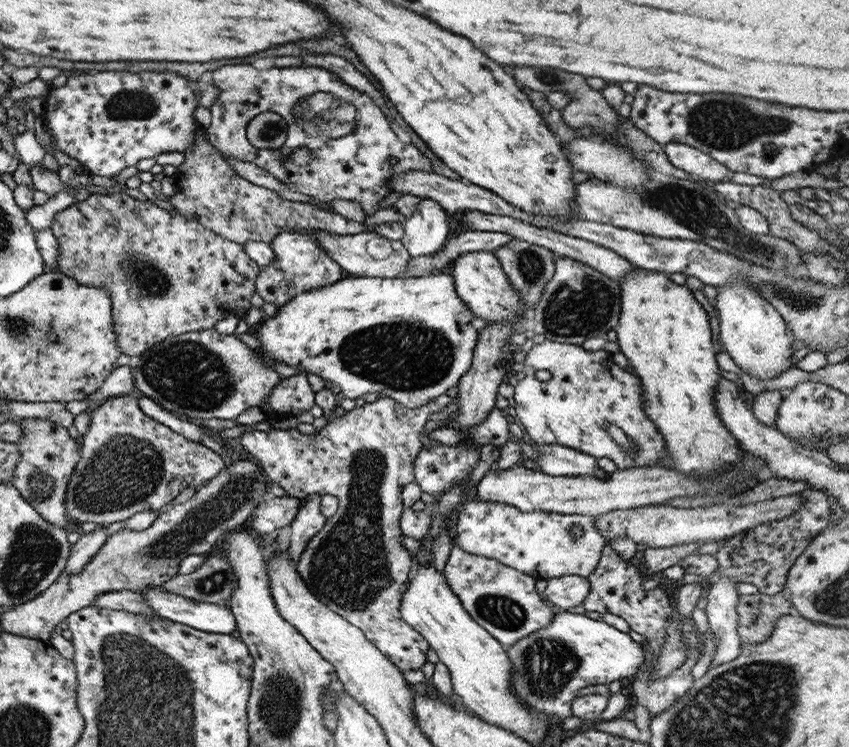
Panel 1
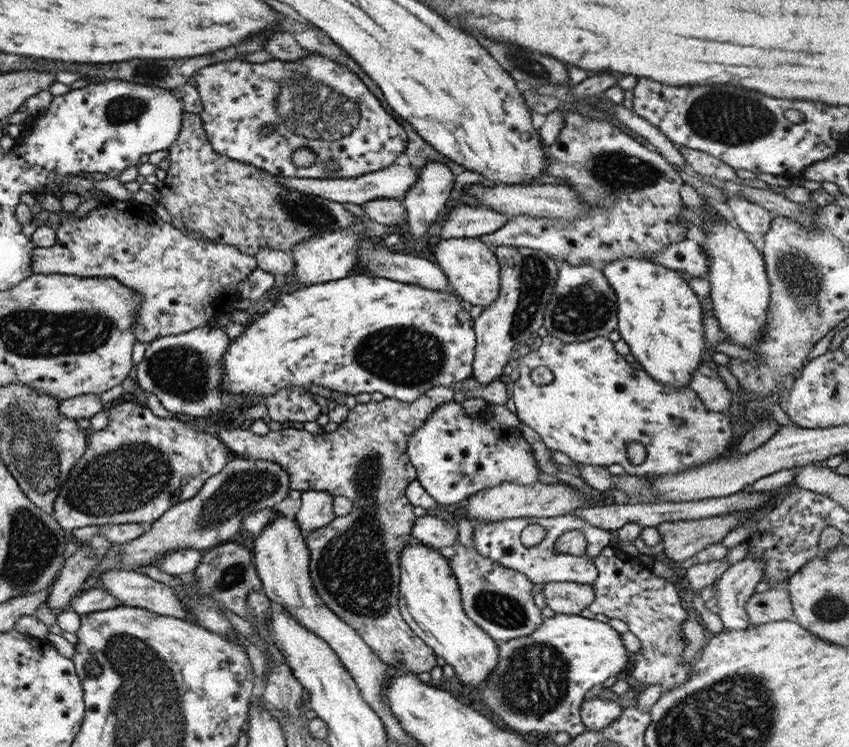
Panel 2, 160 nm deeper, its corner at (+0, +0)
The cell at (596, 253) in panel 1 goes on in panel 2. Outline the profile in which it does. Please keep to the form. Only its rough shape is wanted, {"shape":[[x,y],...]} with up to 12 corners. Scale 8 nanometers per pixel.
{"shape":[[458,203],[440,222],[437,238],[491,234],[508,217]]}

